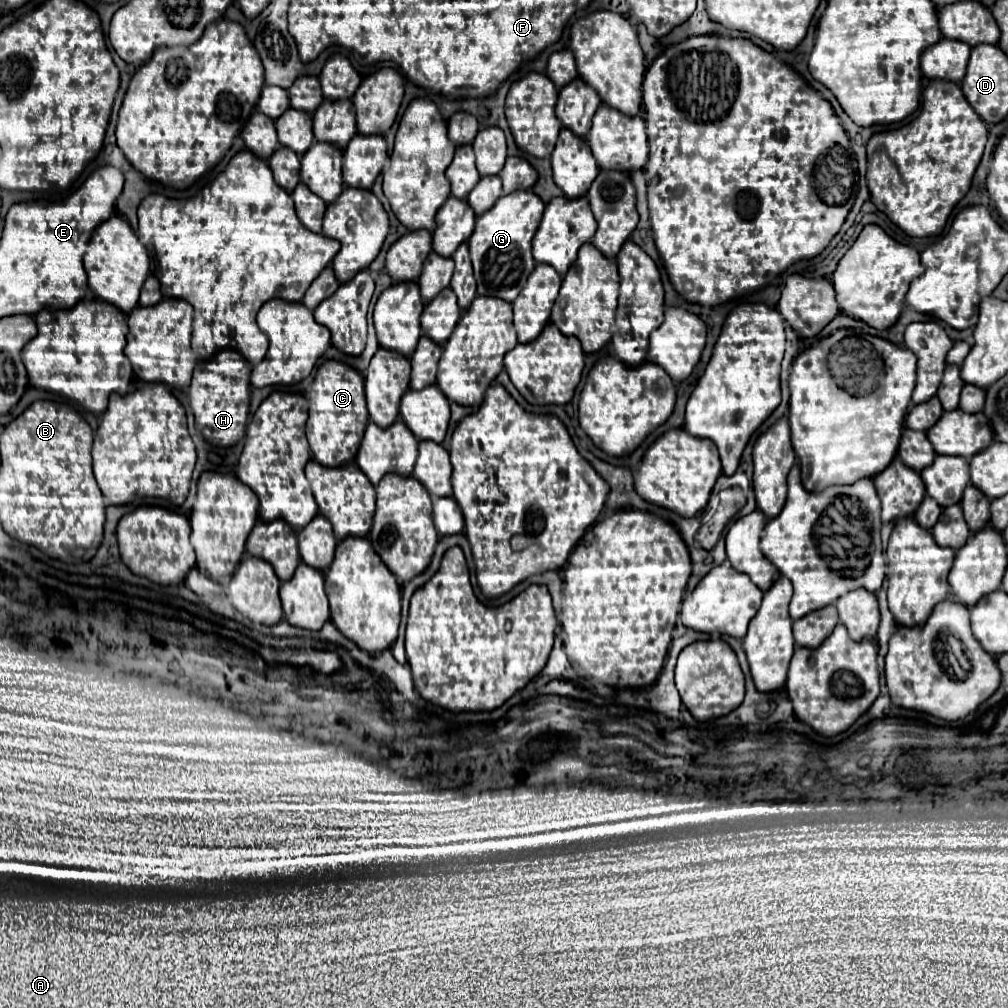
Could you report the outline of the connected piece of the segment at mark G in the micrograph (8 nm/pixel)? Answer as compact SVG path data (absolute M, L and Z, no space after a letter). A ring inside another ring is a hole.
M515 191L511 195L503 195L493 205L493 209L477 217L475 231L469 237L469 253L477 279L477 295L499 297L511 303L521 293L529 273L535 269L531 239L541 223L543 209L543 201L533 191Z

